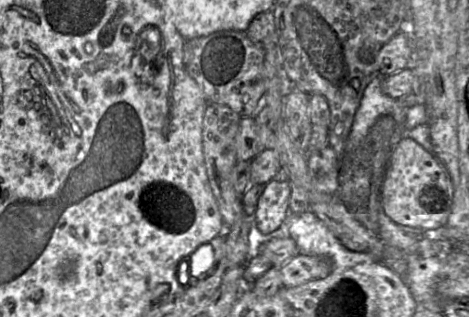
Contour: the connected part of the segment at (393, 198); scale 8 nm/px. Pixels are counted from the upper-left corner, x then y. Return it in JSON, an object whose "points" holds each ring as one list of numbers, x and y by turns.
{"points":[[403,137,394,145,380,189,382,211,394,223,415,230,444,226,451,212,453,184,449,173,434,155,415,140]]}

